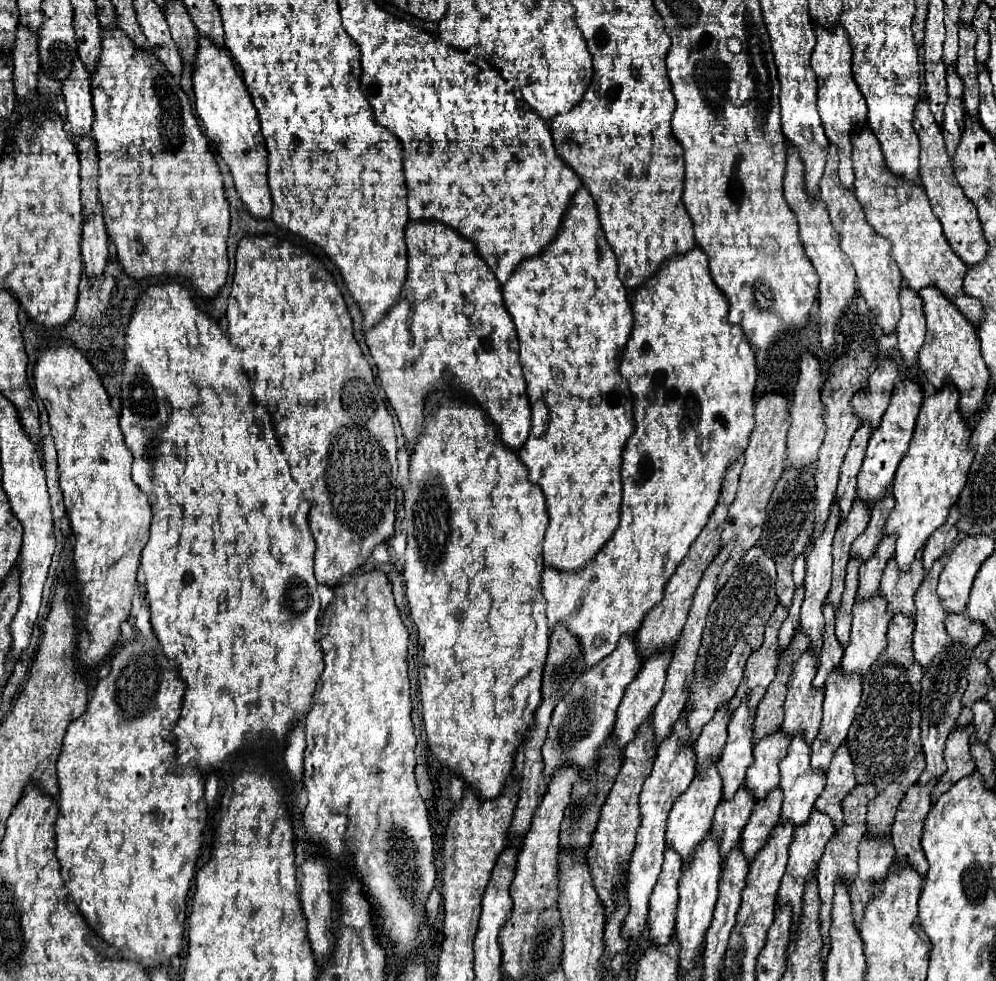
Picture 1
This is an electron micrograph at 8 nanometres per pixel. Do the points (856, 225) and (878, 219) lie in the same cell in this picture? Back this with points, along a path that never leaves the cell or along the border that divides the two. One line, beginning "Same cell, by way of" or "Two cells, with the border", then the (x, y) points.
Two cells, with the border (854, 190), (859, 203), (863, 206), (867, 223), (879, 235), (886, 237), (890, 241), (891, 257), (897, 262), (904, 282)

